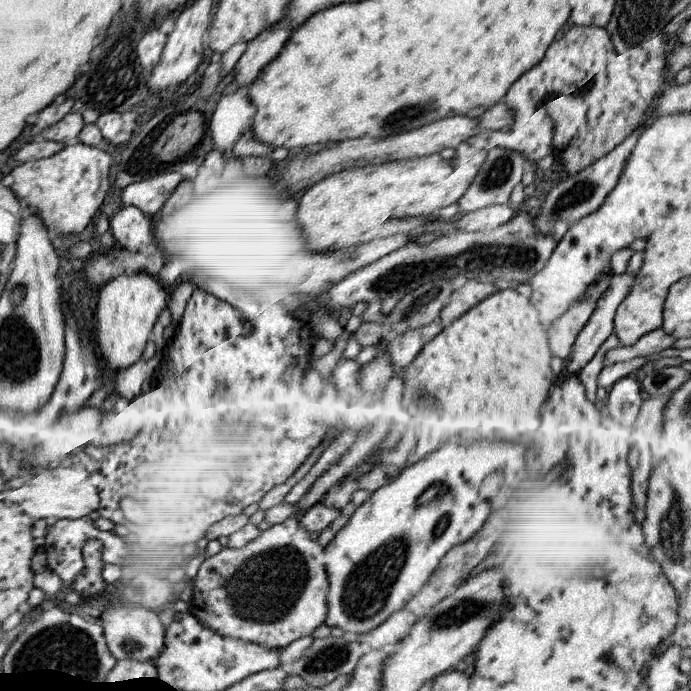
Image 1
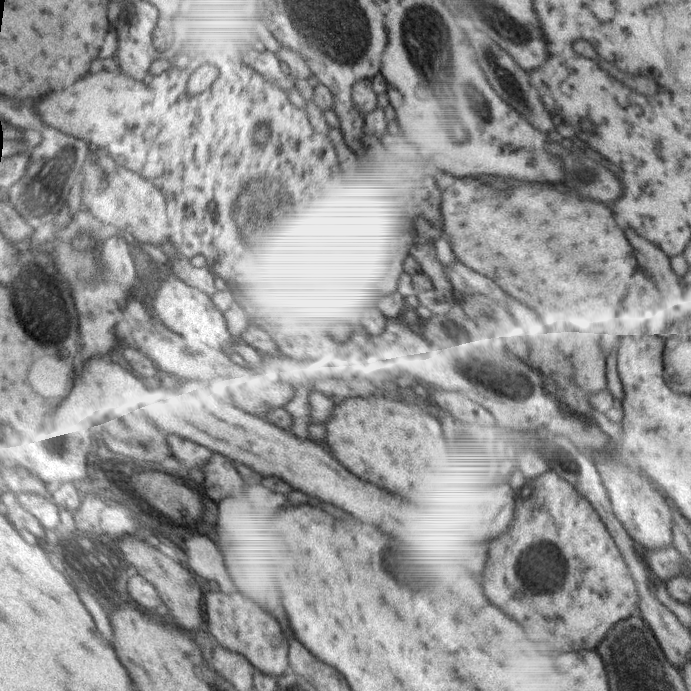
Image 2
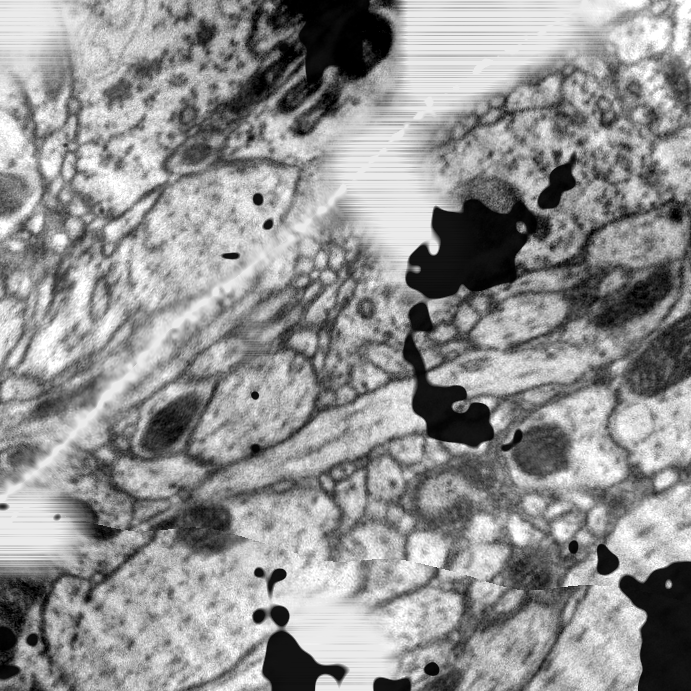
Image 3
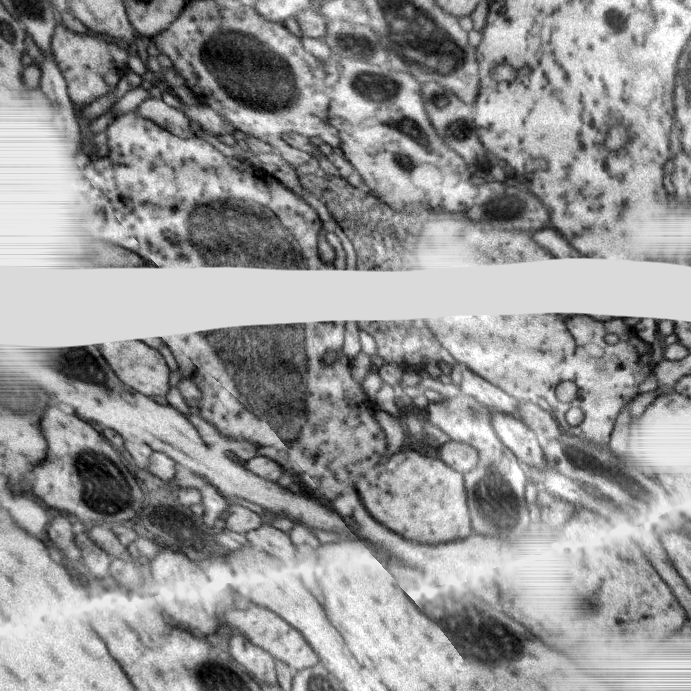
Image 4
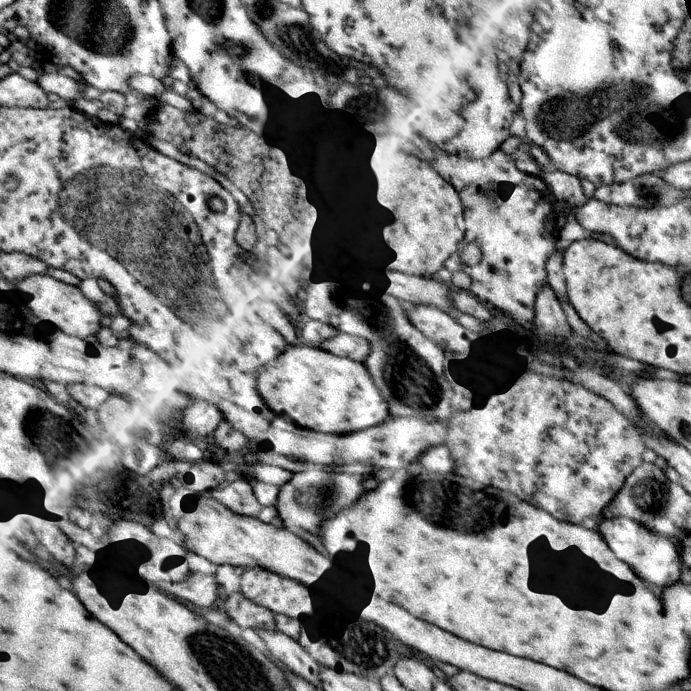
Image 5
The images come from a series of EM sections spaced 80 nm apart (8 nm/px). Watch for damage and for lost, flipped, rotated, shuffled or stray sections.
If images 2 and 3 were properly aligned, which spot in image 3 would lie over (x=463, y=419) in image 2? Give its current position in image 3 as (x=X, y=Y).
(x=187, y=388)

